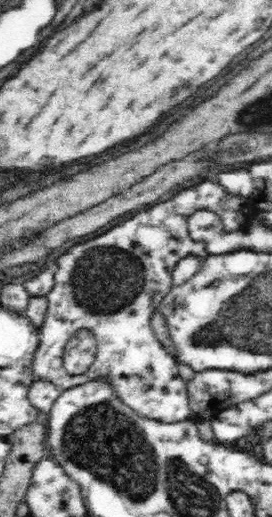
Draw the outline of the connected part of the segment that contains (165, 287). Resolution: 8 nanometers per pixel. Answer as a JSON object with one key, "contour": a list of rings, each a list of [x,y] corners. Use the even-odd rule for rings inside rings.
{"contour":[[[200,182],[194,188],[178,192],[172,200],[156,202],[139,207],[136,214],[112,229],[84,242],[72,246],[56,260],[55,286],[47,295],[49,300],[45,321],[39,326],[40,344],[30,364],[30,381],[48,383],[60,391],[81,387],[92,381],[106,383],[110,390],[138,416],[161,423],[187,421],[193,414],[188,384],[180,377],[180,365],[173,354],[163,345],[153,329],[153,314],[157,312],[165,297],[174,286],[174,269],[188,254],[207,257],[206,242],[194,241],[187,226],[188,216],[201,209],[214,210],[220,216],[223,232],[240,230],[250,218],[242,208],[250,198],[228,192],[216,182]],[[86,330],[97,340],[97,352],[93,366],[82,375],[68,375],[63,367],[63,352],[69,340],[78,332]]]}

